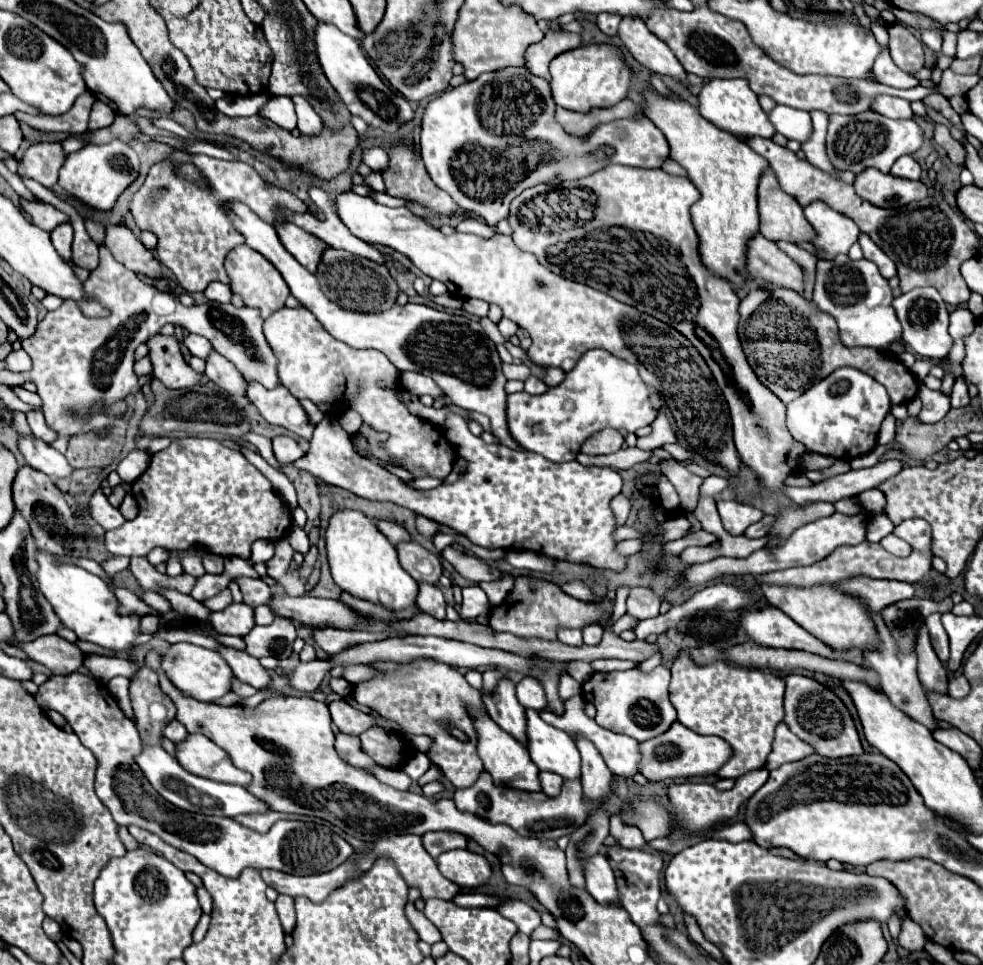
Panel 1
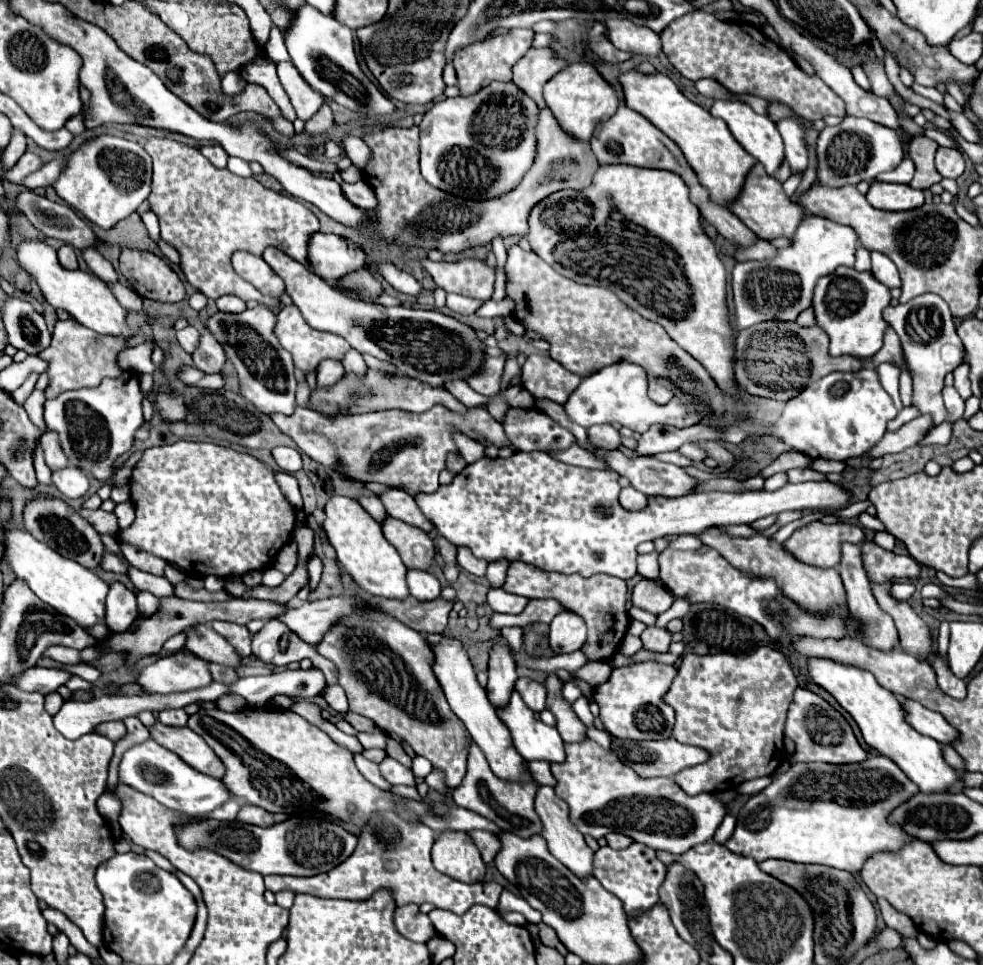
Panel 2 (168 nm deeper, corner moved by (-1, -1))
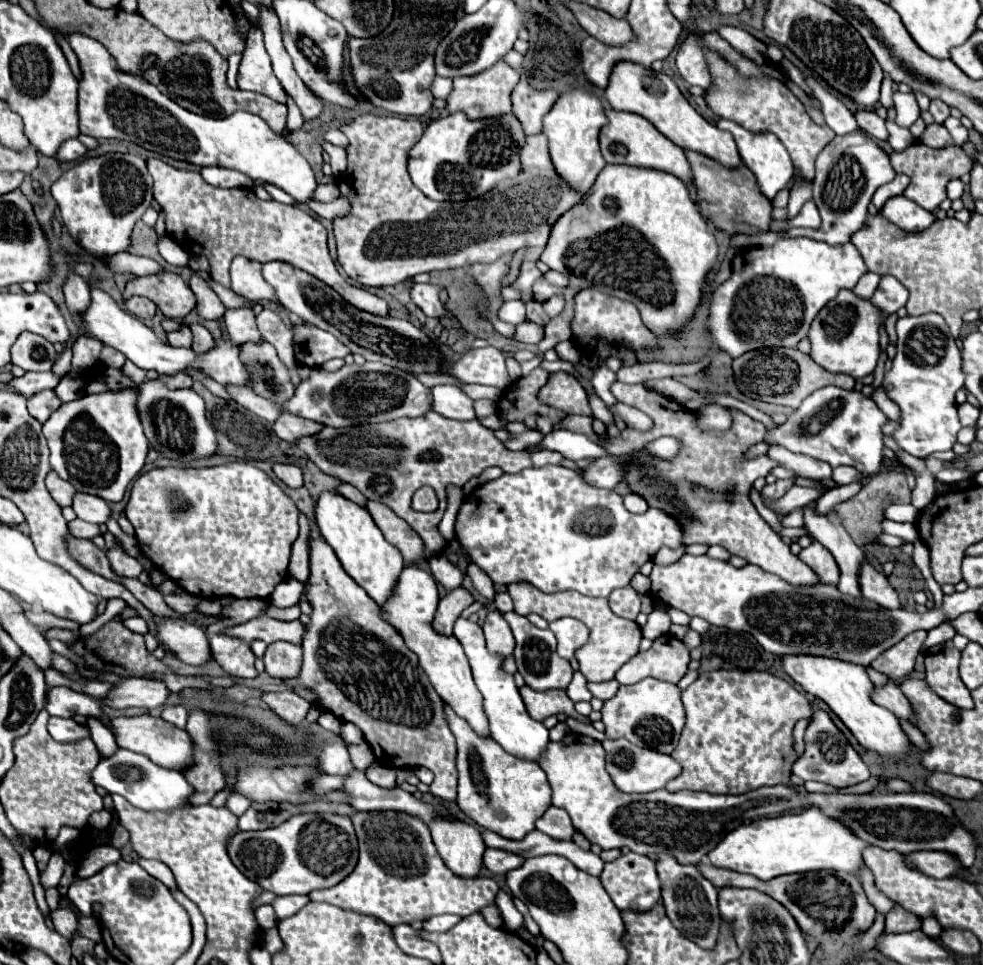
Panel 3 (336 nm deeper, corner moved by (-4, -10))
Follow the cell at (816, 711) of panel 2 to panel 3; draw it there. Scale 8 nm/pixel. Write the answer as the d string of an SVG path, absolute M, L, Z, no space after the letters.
M818 708L810 716L804 742L806 742L806 752L792 766L792 774L800 776L802 780L818 780L836 788L848 788L870 778L868 766L862 762L858 752L850 746L850 742L844 738L844 734L836 728L836 724L824 710Z

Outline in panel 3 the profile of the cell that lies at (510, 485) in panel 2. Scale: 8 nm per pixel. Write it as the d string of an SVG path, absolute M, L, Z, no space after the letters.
M542 466L542 468L528 468L522 470L518 474L502 474L496 480L490 480L482 486L478 486L460 506L458 518L456 518L456 540L462 544L462 548L468 552L470 560L474 564L478 564L484 572L488 572L488 576L492 578L494 584L510 584L510 582L530 582L534 586L538 586L538 590L542 592L562 592L562 590L578 590L586 596L610 596L612 590L616 588L624 588L630 584L632 576L640 570L640 566L648 560L654 558L654 554L662 548L668 546L672 550L680 548L684 544L684 528L678 516L666 514L660 508L648 508L644 514L632 514L624 508L622 496L618 496L614 490L606 490L606 488L596 488L590 486L578 472L564 468L564 466Z

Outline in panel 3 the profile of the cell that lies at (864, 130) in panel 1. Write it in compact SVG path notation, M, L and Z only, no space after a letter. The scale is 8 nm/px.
M862 130L850 132L846 136L836 136L816 158L816 178L814 178L814 202L820 210L822 216L822 226L818 230L808 230L808 234L802 236L810 236L828 244L844 244L850 242L850 234L860 230L860 226L864 224L866 218L866 208L872 200L872 194L886 182L894 180L896 172L890 164L890 154L880 148L868 134L864 134Z

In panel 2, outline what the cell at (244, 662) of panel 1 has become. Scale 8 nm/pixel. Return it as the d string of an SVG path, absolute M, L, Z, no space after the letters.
M195 623L185 629L185 637L185 649L205 661L221 663L227 667L241 665L241 657L237 655L237 651L219 633L215 633L211 625Z

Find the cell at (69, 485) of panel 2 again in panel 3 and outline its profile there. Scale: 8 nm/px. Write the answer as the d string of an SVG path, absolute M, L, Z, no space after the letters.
M76 492L74 500L72 500L72 508L78 518L82 518L86 522L94 522L94 524L104 524L110 516L108 502L104 498L94 496L94 494Z

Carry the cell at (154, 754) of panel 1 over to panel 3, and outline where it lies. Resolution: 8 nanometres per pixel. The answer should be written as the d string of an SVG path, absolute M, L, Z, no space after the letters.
M122 748L112 758L100 760L100 764L96 766L96 770L92 774L92 782L96 786L102 786L110 794L124 796L128 802L132 802L134 806L138 806L142 810L162 810L162 812L192 806L190 796L196 792L186 782L184 774L180 770L162 768L162 766L154 764L150 758L146 758L144 754L136 754L136 752L122 750Z

